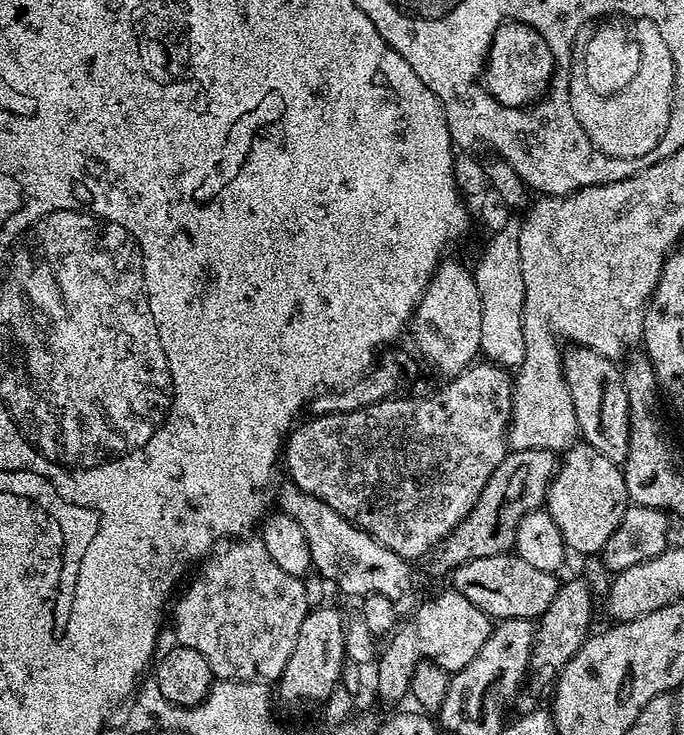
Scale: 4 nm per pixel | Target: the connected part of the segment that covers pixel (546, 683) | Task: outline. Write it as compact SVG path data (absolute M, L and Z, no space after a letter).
M568 580L556 589L554 602L538 618L532 633L532 649L528 659L528 670L522 681L522 691L515 697L514 708L523 714L537 709L536 699L547 693L556 683L561 669L566 662L577 652L590 635L592 620L588 611L592 608L592 592L580 580Z

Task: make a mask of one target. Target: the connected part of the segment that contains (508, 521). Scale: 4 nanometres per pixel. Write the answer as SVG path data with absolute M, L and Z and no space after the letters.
M546 448L509 451L490 474L486 486L482 486L482 494L478 494L478 502L474 502L468 516L462 518L435 549L431 557L433 570L448 574L466 560L511 553L516 546L517 525L527 512L539 509L545 503L557 467L555 451Z

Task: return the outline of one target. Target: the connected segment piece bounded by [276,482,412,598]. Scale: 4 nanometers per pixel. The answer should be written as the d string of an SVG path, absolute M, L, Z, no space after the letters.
M284 482L277 494L279 511L298 522L309 544L309 556L313 569L321 572L332 584L337 584L348 596L363 598L370 594L386 594L393 598L400 595L412 584L409 561L403 560L394 550L382 546L370 534L352 524L338 510L330 510L326 502L300 491L297 484Z

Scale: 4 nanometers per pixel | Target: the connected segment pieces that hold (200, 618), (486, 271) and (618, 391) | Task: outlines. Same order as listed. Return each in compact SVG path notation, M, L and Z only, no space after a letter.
M252 538L233 539L229 548L221 547L199 565L200 573L189 582L176 604L175 643L198 650L198 654L210 662L216 680L276 682L284 673L286 662L290 662L290 654L294 654L298 630L310 610L308 592L301 577L286 573L270 558L260 538L248 539Z
M507 222L497 229L485 246L473 276L482 301L480 348L481 353L491 361L505 356L507 365L517 368L525 356L525 342L522 338L525 283L522 279L521 260L518 258L519 225Z
M583 346L565 347L562 359L564 378L570 390L570 402L574 402L574 418L583 443L606 458L623 461L628 454L628 403L617 361Z

